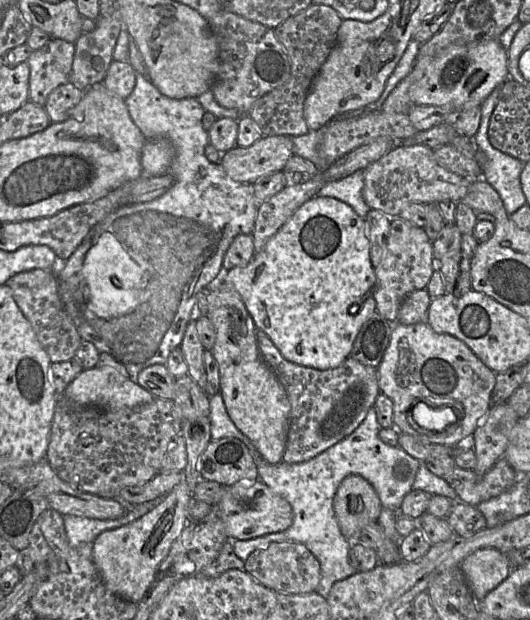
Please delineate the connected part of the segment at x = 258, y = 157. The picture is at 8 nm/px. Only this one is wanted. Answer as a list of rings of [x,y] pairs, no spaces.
[[[263,136],[249,147],[235,146],[228,152],[222,153],[220,165],[232,180],[244,184],[254,184],[269,174],[283,171],[288,159],[294,155],[292,137],[296,136]]]

